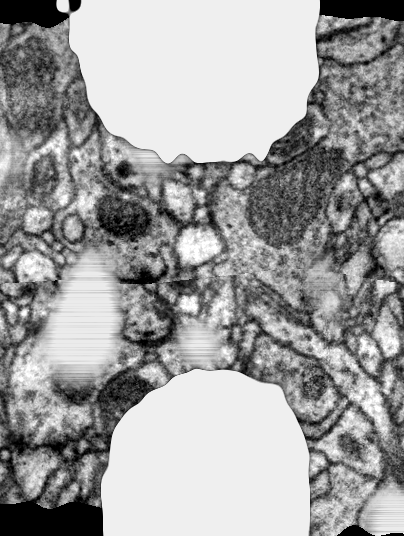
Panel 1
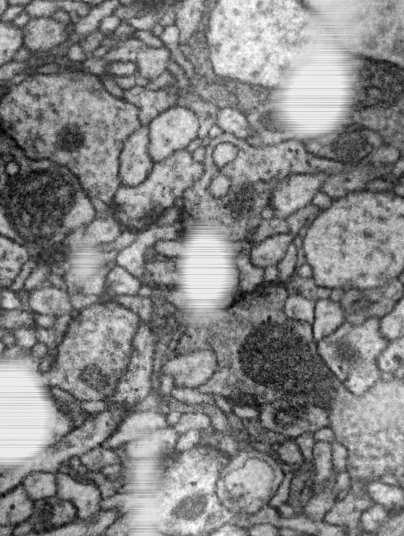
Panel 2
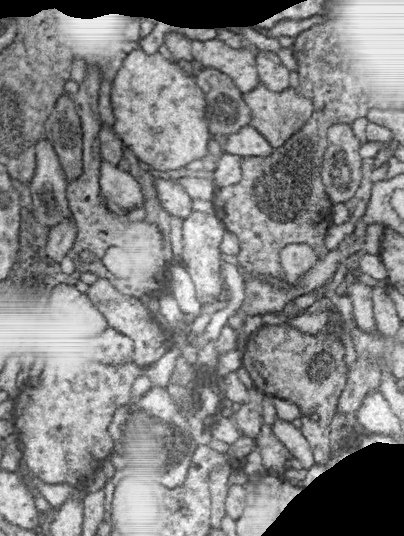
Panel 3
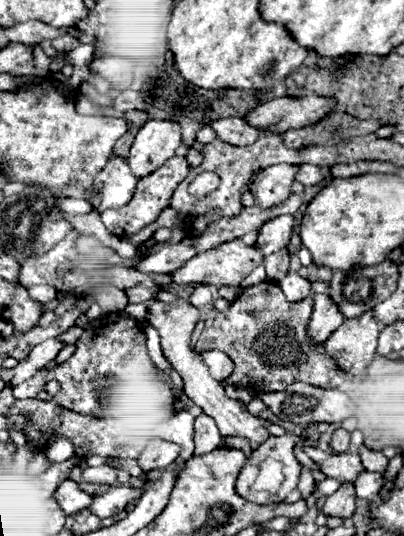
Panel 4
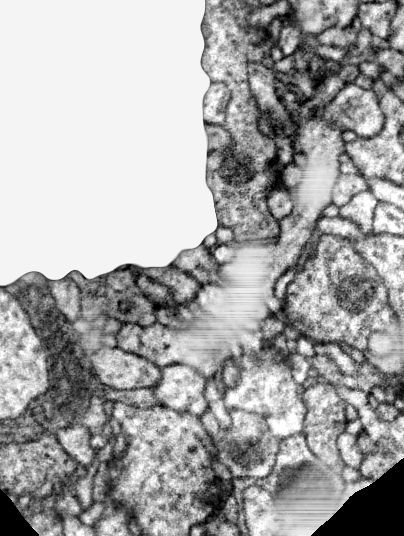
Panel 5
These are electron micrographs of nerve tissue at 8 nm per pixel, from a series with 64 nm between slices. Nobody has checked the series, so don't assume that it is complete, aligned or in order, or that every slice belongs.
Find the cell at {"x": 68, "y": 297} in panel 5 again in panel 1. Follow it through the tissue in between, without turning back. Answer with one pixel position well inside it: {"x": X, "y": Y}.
{"x": 36, "y": 220}

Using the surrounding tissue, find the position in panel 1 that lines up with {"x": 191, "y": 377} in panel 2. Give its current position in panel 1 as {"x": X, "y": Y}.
{"x": 328, "y": 294}

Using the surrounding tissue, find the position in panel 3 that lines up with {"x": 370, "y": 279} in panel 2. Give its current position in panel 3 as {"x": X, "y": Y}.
{"x": 199, "y": 99}

